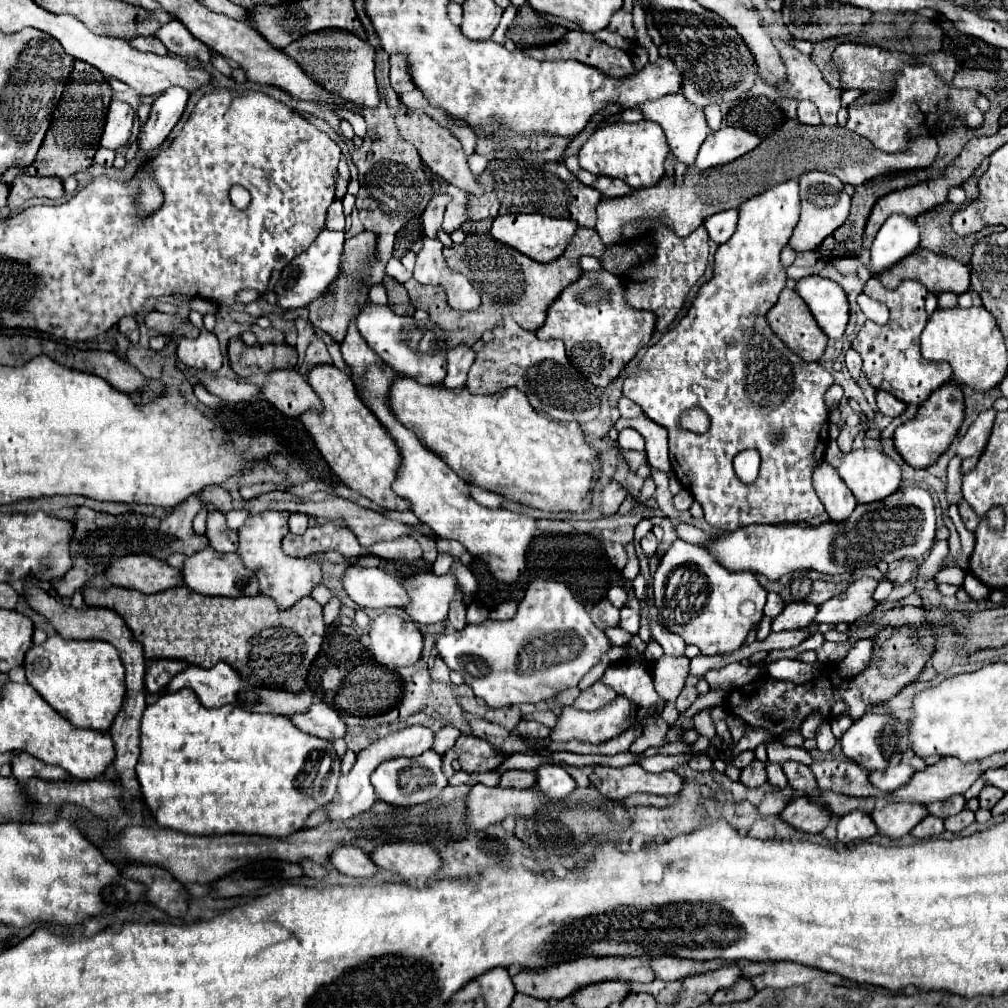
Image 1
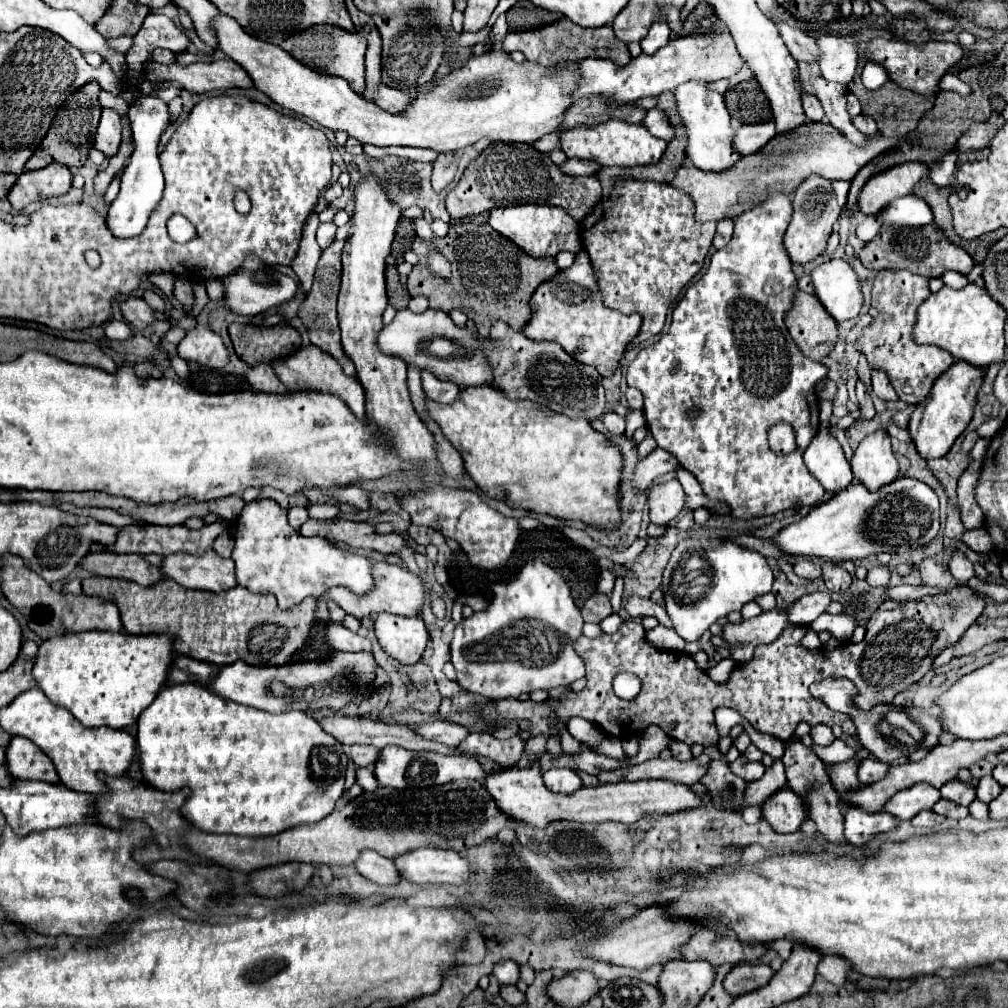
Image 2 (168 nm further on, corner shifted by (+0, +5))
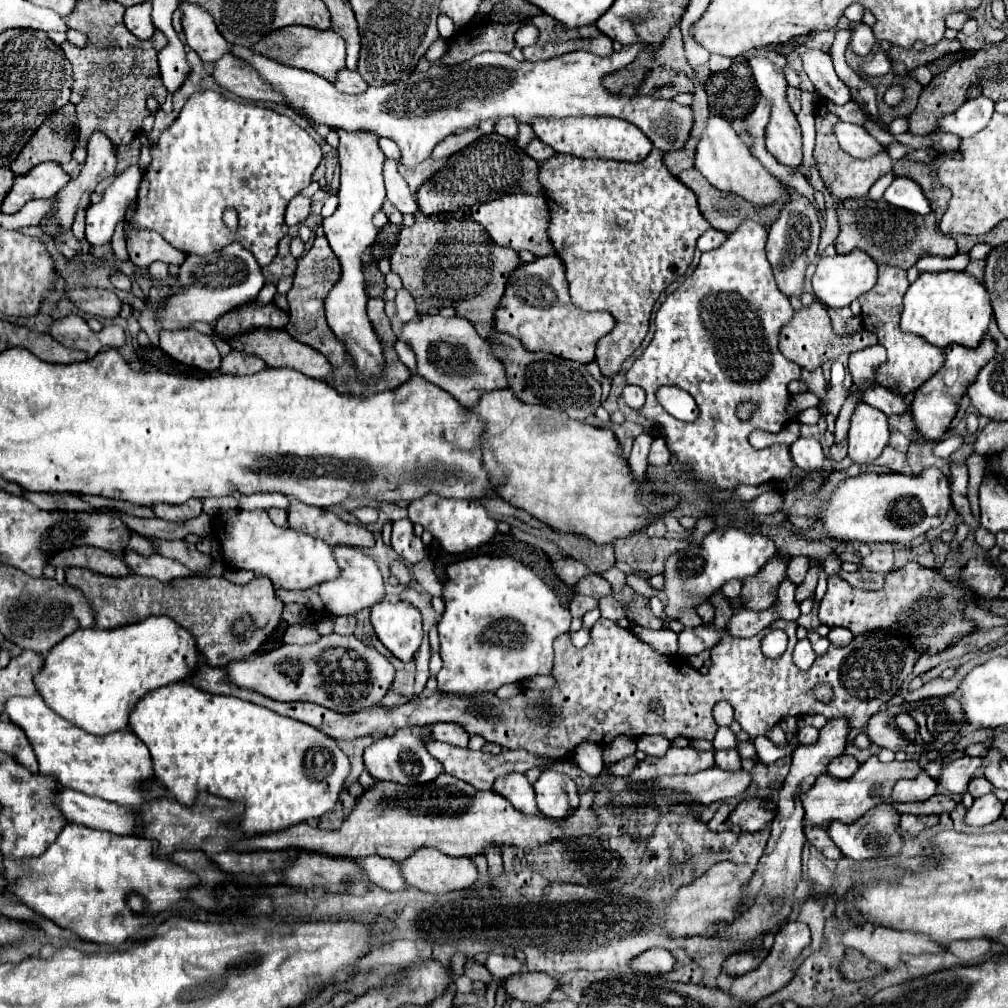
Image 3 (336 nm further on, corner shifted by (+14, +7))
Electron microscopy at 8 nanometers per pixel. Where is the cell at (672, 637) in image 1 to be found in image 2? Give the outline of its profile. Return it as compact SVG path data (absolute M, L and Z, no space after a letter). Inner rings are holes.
M632 596L632 598L628 598L628 602L626 602L626 610L628 610L630 616L652 616L652 618L656 618L662 626L674 628L670 616L666 616L666 610L664 610L660 604L654 604L652 600Z

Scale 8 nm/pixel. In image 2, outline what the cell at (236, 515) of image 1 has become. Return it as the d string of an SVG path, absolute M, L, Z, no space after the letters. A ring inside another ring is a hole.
M212 548L200 556L186 552L170 554L162 562L162 572L180 586L192 590L208 590L218 594L236 586L234 560L218 556Z

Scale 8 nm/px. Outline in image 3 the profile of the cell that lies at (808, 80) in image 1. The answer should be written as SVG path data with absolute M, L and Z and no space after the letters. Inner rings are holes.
M840 122L836 126L836 138L844 152L860 160L868 160L884 150L884 146L876 138L872 138L864 126Z

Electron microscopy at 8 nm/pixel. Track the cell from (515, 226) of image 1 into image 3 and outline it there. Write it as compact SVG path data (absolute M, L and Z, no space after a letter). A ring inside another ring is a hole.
M512 194L502 196L484 204L472 206L472 218L486 228L486 232L492 236L492 240L498 246L512 248L512 250L530 250L534 256L550 256L554 254L552 242L546 234L548 228L548 206L542 196L526 196L526 194Z

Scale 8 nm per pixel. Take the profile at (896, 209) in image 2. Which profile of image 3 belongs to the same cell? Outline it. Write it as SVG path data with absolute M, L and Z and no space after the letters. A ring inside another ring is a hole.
M894 178L892 184L886 188L884 192L884 200L888 204L912 210L916 214L928 214L930 212L930 202L924 196L922 188L918 182L914 182L912 178Z

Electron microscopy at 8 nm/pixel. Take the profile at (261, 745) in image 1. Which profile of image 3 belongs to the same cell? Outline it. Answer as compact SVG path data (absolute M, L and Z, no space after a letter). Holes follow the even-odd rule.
M188 682L168 684L164 688L158 688L158 690L150 692L144 700L138 702L134 712L130 714L130 728L148 746L148 750L152 754L152 760L154 760L154 774L156 774L156 778L166 784L166 788L174 794L174 798L178 802L191 806L197 797L197 792L210 792L214 796L220 796L220 798L226 798L226 800L234 800L234 802L240 800L240 802L246 804L246 810L244 810L244 816L242 816L238 828L244 830L244 832L250 832L250 834L278 832L278 830L290 828L290 826L306 822L306 820L320 820L326 812L334 810L336 800L340 796L340 790L344 788L344 780L350 774L350 760L348 760L348 756L338 748L336 740L332 740L330 736L322 734L320 730L316 730L316 728L312 728L312 726L308 726L304 722L280 716L280 714L276 714L276 712L272 712L268 708L262 708L258 704L244 702L244 700L234 698L234 696L214 696L214 694L204 692L204 690L200 690L200 688L196 688L196 686L188 684Z

